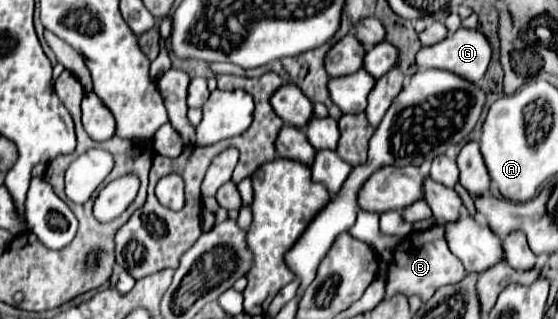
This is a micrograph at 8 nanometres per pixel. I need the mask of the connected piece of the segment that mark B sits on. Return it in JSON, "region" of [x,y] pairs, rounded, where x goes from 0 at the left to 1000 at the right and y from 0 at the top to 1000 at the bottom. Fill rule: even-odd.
{"region":[[[778,708],[774,721],[763,721],[756,734],[742,727],[728,759],[720,759],[713,771],[713,784],[706,790],[706,815],[699,834],[699,859],[695,859],[695,884],[692,884],[692,934],[703,934],[706,922],[749,922],[756,934],[756,947],[763,947],[781,903],[796,897],[796,890],[817,890],[832,871],[832,834],[828,821],[806,790],[799,752],[796,752],[796,715],[792,708]],[[753,746],[756,771],[746,771],[742,759]]]}

